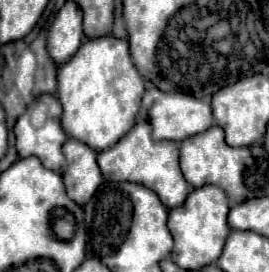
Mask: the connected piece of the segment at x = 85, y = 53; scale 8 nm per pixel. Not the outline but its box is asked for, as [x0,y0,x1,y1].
[57,36,145,150]

